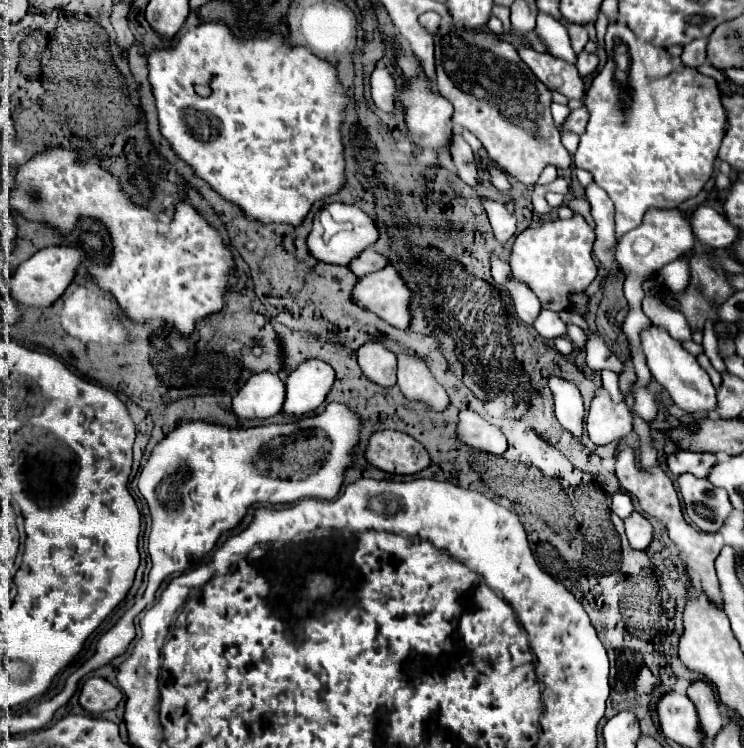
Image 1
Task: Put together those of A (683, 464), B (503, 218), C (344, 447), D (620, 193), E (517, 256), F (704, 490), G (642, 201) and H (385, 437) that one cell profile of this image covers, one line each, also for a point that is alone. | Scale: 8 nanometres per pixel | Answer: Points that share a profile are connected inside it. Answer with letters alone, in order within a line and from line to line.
A
B
C
D G
E
F
H

